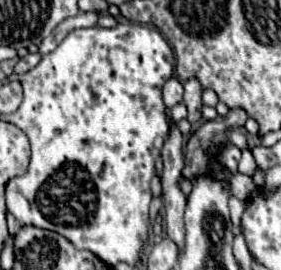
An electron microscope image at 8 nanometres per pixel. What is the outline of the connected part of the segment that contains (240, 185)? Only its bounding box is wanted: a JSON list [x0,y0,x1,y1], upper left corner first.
[228,173,256,201]

